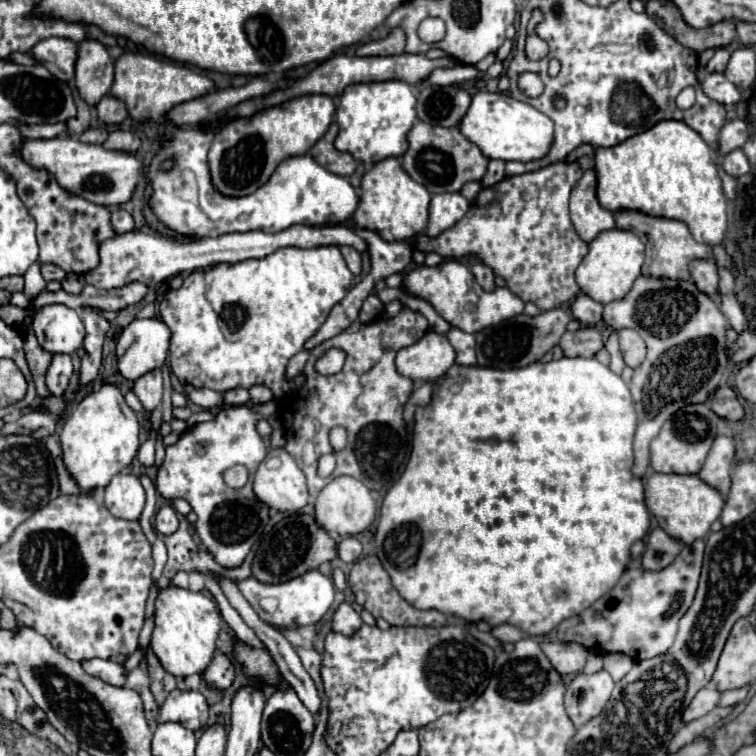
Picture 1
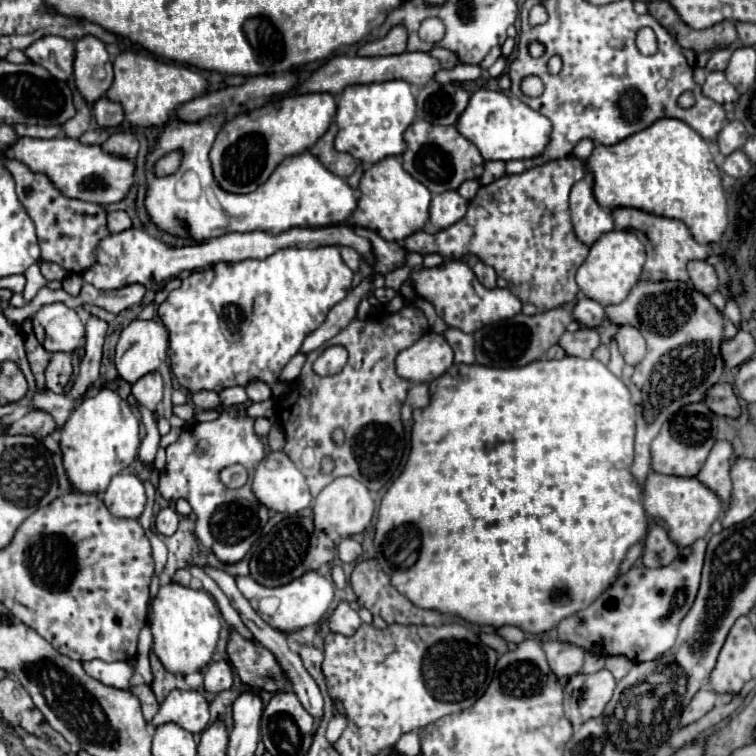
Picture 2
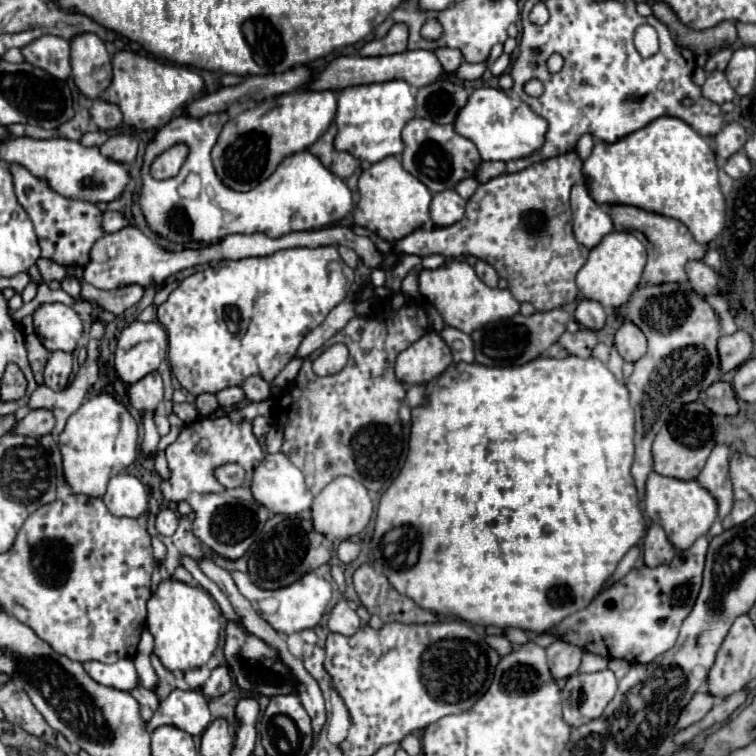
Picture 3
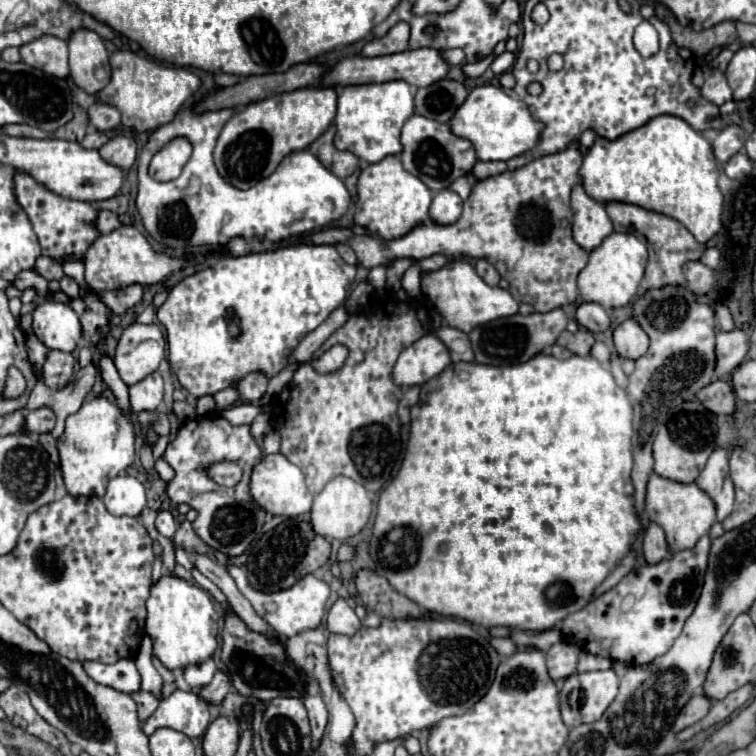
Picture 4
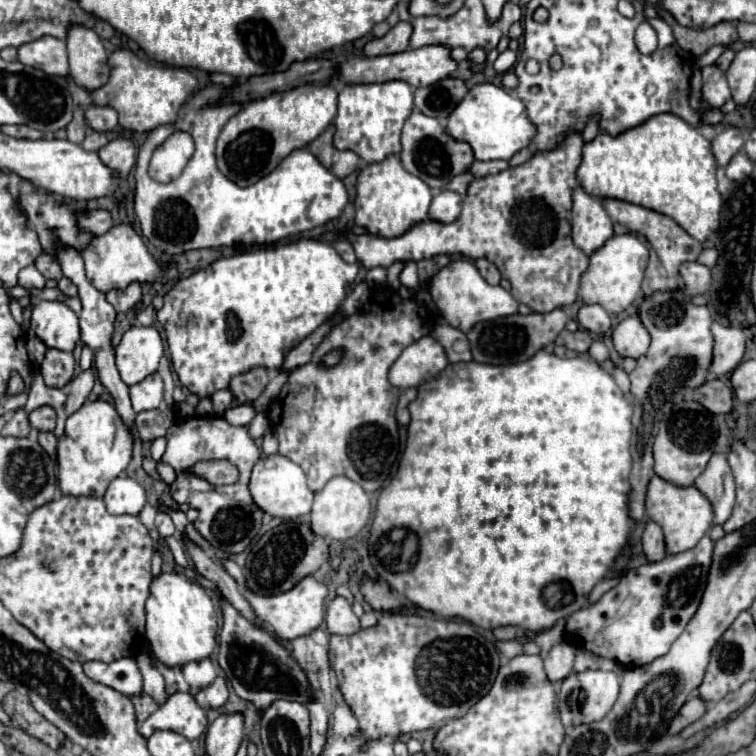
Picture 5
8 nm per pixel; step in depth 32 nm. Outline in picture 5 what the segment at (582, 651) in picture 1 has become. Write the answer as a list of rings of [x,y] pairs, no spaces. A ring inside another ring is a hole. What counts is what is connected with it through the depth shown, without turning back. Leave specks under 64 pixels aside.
[[[566,642],[552,646],[548,656],[544,658],[544,668],[546,668],[546,674],[552,682],[564,680],[572,672],[576,650],[578,650],[576,646],[566,644]]]

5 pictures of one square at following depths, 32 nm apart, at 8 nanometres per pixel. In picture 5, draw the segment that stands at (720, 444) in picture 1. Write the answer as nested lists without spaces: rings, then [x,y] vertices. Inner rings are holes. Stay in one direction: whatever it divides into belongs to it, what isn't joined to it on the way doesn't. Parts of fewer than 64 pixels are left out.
[[[712,454],[706,470],[696,478],[694,486],[712,502],[714,524],[724,524],[734,508],[734,482],[726,454]]]

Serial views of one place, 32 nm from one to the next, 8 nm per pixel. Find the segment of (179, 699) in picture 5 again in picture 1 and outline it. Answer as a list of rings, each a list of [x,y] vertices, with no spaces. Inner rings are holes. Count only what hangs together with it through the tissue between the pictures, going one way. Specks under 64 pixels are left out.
[[[174,690],[160,708],[160,722],[180,722],[190,730],[206,726],[208,702],[200,692]]]

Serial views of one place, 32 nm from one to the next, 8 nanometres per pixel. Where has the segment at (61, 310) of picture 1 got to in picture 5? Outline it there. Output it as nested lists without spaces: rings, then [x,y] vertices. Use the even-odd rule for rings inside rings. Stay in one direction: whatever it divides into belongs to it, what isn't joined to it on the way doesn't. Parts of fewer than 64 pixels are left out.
[[[36,302],[32,308],[30,326],[48,348],[72,352],[76,342],[80,340],[78,318],[62,302]]]

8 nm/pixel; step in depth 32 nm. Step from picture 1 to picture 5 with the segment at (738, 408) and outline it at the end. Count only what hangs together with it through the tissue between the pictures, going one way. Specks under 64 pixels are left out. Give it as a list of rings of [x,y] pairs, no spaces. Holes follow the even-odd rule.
[[[710,380],[704,386],[700,386],[696,390],[696,398],[698,402],[708,408],[714,414],[728,414],[732,412],[732,402],[734,402],[734,394],[732,390],[722,382],[722,380]]]

